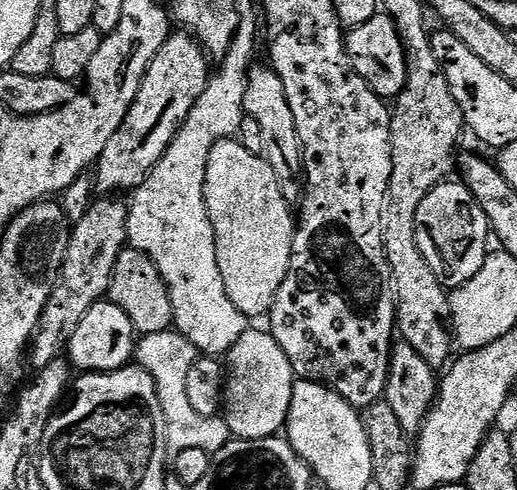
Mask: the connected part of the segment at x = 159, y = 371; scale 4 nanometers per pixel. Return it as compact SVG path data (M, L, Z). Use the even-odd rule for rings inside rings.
M169 328L165 331L142 334L137 341L134 360L145 371L149 371L149 375L153 375L153 383L157 383L157 395L161 399L161 411L165 411L168 450L178 451L197 447L198 449L206 449L208 453L215 455L218 454L218 449L226 447L227 441L232 440L232 435L231 429L222 416L206 417L198 413L193 407L193 403L189 403L189 371L193 371L193 365L199 361L200 356L198 347L192 341L185 339L185 335L181 335L174 328Z

